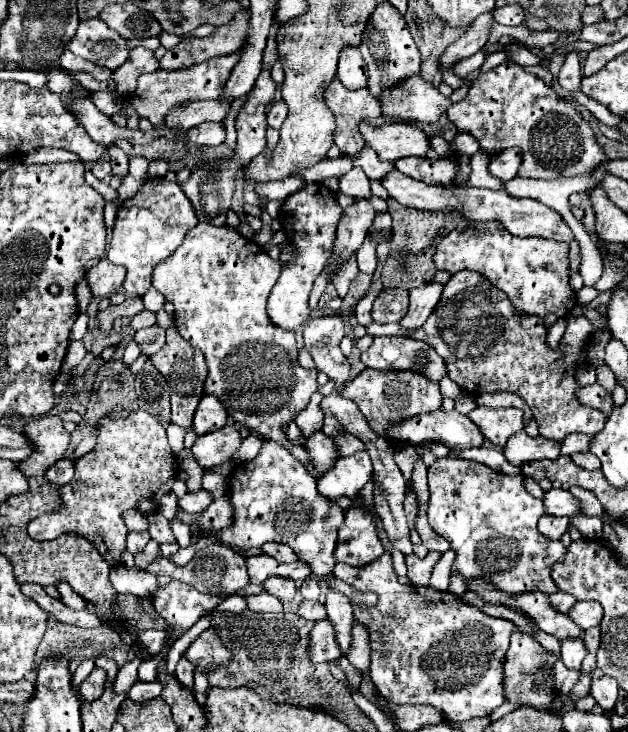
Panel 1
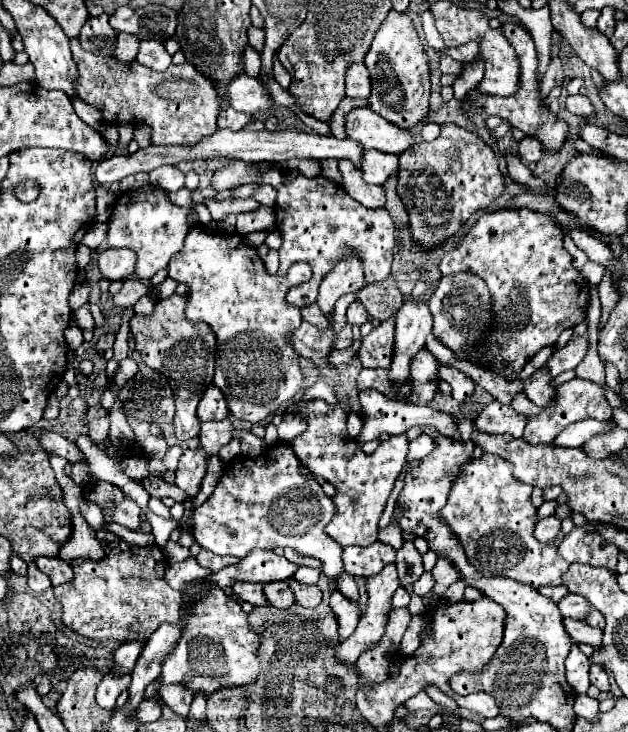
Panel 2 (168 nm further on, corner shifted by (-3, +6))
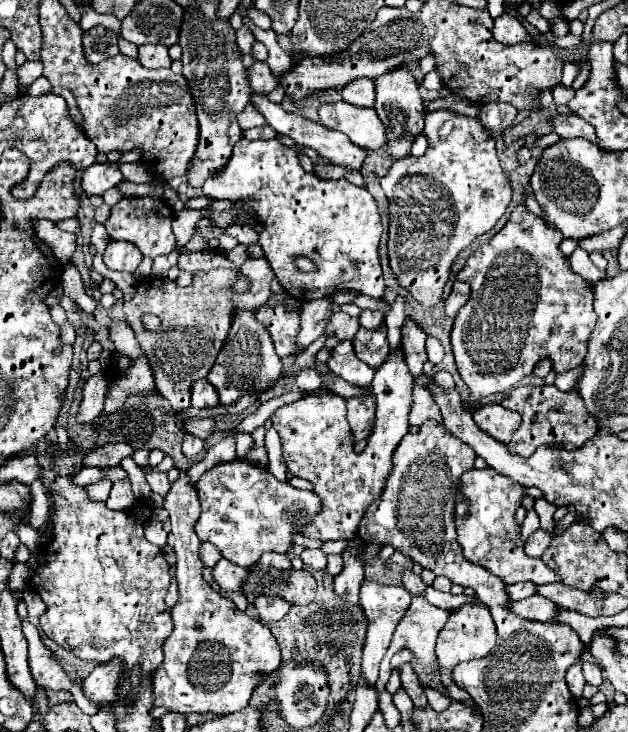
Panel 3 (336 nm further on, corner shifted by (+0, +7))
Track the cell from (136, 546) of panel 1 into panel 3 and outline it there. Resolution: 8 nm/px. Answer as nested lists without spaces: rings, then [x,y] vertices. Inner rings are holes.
[[[122,479],[122,481],[114,481],[112,489],[110,489],[110,497],[106,501],[108,509],[130,509],[136,503],[136,497],[130,489],[130,481]]]

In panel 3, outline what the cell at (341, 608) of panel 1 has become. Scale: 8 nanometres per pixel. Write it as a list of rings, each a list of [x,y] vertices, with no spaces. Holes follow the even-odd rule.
[[[236,459],[206,471],[196,483],[200,499],[200,517],[194,525],[200,541],[214,543],[224,559],[246,569],[254,567],[264,551],[286,553],[292,535],[308,517],[320,511],[320,499],[312,491],[280,483],[270,471]]]

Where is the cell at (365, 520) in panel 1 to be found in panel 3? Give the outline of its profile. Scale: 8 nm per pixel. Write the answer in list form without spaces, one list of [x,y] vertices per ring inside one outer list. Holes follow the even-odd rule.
[[[402,353],[392,355],[384,365],[380,365],[376,369],[374,381],[372,381],[372,393],[376,395],[376,405],[378,405],[376,429],[368,437],[368,445],[360,455],[356,455],[352,445],[348,443],[348,441],[352,441],[352,433],[350,433],[350,425],[346,421],[346,399],[342,399],[340,395],[308,395],[308,423],[306,425],[302,423],[302,427],[300,425],[296,427],[296,405],[302,405],[304,401],[290,403],[290,405],[284,405],[274,411],[272,423],[280,435],[284,461],[286,461],[290,473],[294,477],[310,481],[314,487],[312,491],[320,497],[320,503],[322,503],[320,513],[316,513],[308,525],[300,527],[300,535],[320,539],[320,541],[334,541],[334,539],[348,541],[358,533],[360,519],[364,517],[368,505],[380,495],[380,489],[384,489],[384,477],[388,477],[388,469],[392,467],[390,461],[392,461],[394,449],[402,441],[402,437],[408,433],[408,427],[410,427],[408,413],[410,413],[410,405],[412,405],[412,383],[414,383],[414,377],[412,377],[412,373],[408,373],[408,367],[406,367]]]

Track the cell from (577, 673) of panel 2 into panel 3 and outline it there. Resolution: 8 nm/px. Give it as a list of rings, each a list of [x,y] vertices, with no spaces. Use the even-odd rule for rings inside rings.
[[[578,661],[576,665],[572,665],[566,673],[566,681],[568,681],[568,689],[570,693],[580,699],[582,697],[582,687],[584,687],[584,677],[582,677],[582,661]]]

